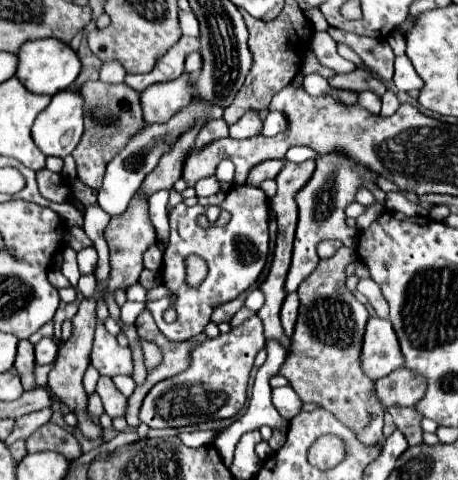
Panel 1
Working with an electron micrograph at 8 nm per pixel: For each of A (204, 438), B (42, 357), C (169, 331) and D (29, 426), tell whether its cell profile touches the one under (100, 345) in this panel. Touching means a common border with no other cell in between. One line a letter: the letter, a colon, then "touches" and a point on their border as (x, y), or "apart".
A: apart
B: apart
C: apart
D: apart

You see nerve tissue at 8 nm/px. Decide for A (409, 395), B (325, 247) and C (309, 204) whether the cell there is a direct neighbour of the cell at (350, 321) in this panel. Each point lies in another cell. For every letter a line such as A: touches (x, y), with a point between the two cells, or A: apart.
A: touches (376, 397)
B: touches (332, 255)
C: touches (309, 274)

